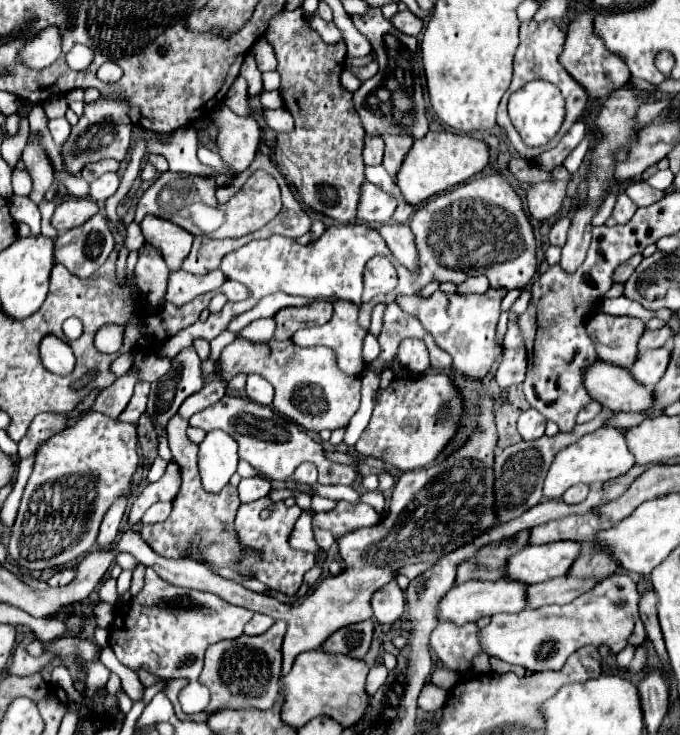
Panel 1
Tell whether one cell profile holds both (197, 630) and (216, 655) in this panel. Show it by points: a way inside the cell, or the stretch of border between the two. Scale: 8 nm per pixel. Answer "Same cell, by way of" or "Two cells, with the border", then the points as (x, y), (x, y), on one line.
Two cells, with the border (197, 682), (205, 663), (207, 648), (214, 643), (218, 643), (218, 641), (237, 639), (240, 635), (244, 634)

